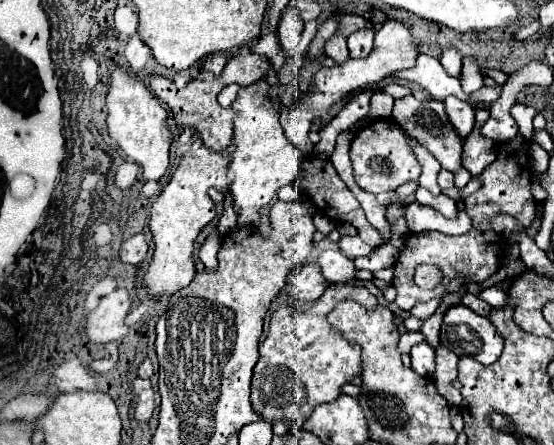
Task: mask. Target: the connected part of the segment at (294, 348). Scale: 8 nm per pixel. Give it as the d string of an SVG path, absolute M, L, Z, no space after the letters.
M337 283L329 285L325 289L325 295L307 305L307 309L281 305L271 315L267 337L259 345L261 357L253 369L251 381L253 411L265 421L291 419L297 425L303 425L317 405L335 401L341 395L341 385L359 375L359 347L347 343L345 339L339 339L327 323L331 303L343 299L353 299L365 307L373 307L377 303L377 299L365 287Z

